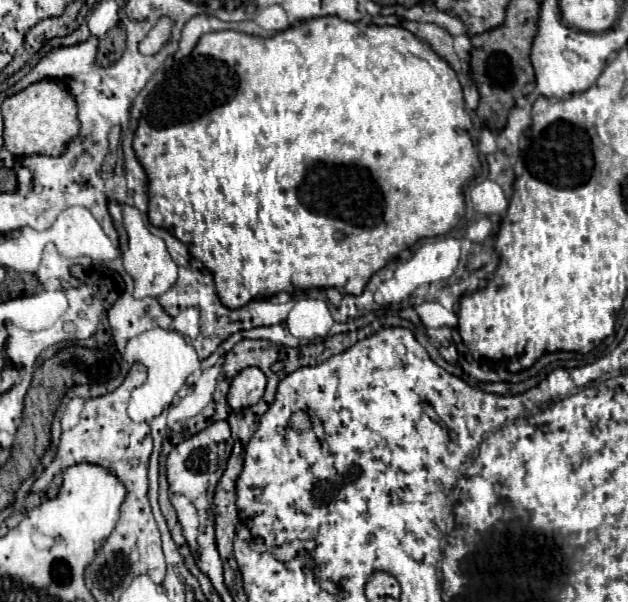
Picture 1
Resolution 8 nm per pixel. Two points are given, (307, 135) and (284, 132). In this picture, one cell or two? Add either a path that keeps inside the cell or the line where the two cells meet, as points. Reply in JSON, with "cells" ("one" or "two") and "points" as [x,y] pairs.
{"cells":"one","points":[[304,132]]}

